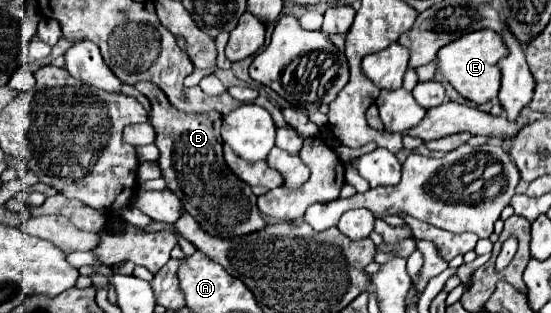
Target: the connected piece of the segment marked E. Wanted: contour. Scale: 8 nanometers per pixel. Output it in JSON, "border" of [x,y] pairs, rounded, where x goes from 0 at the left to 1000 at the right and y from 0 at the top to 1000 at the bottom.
{"border":[[[873,96],[873,102],[844,109],[844,115],[822,128],[822,141],[811,141],[808,153],[800,153],[800,166],[793,173],[793,211],[797,211],[800,236],[808,243],[808,256],[844,319],[855,319],[862,332],[880,332],[880,326],[895,319],[906,294],[909,224],[906,224],[902,198],[913,179],[920,179],[920,147],[917,147],[913,121],[902,102]]]}

